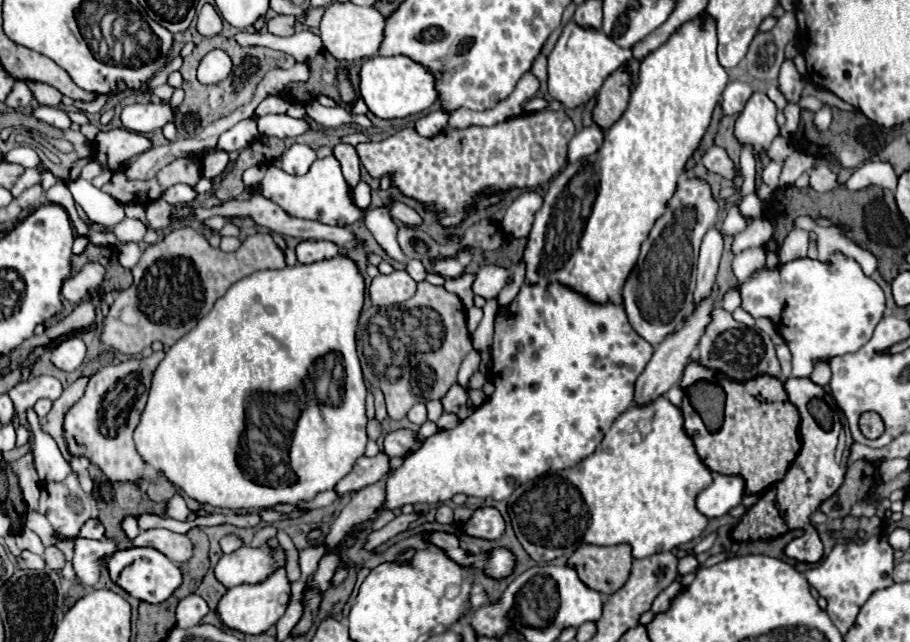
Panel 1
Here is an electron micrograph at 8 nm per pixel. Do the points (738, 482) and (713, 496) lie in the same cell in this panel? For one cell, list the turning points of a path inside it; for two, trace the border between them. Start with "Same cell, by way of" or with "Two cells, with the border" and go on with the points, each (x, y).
Same cell, by way of (727, 491)

